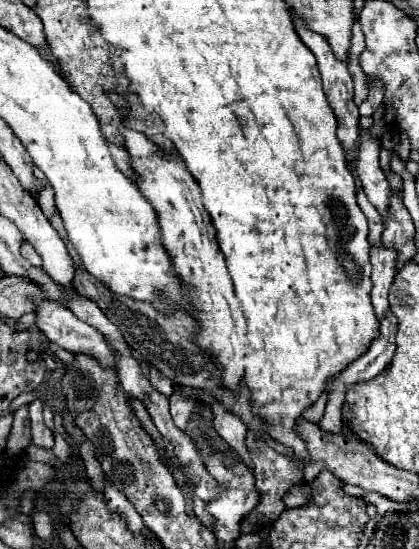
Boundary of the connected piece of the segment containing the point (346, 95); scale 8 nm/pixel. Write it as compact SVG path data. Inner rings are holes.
M294 16L294 24L296 24L296 32L298 32L300 40L310 48L310 52L312 52L312 54L316 56L316 60L318 60L318 70L320 70L324 94L326 94L326 98L328 98L328 102L330 102L330 106L332 106L332 110L334 110L334 114L336 114L336 120L338 120L338 130L336 130L338 140L340 140L340 144L342 144L342 148L344 148L344 152L346 152L348 168L350 168L350 172L354 174L356 190L362 190L362 182L360 182L360 178L356 178L356 172L352 170L352 154L356 154L356 138L358 138L358 134L360 134L360 126L358 126L358 118L360 118L360 116L358 116L358 106L356 106L354 100L352 100L354 84L352 84L350 72L348 72L348 64L342 62L342 60L338 60L338 58L332 54L332 48L328 46L328 42L326 42L320 34L310 32L310 30L306 28L306 24L304 24L302 18Z

